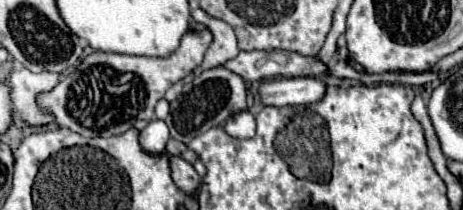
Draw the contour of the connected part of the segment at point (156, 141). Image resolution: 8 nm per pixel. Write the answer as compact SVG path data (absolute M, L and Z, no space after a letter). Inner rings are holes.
M151 120L139 132L139 144L149 154L161 154L169 142L169 128L163 120Z

